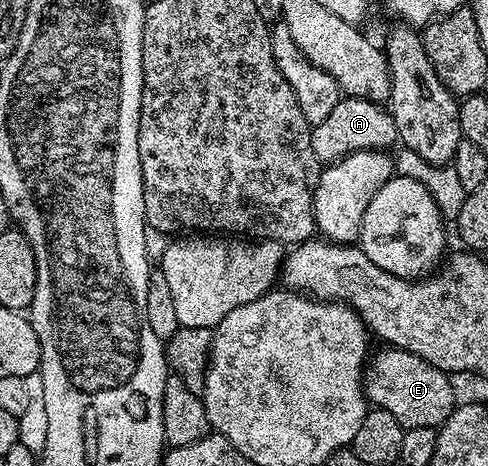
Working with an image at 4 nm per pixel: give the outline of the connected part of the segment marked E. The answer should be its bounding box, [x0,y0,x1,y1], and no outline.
[363,346,459,429]

